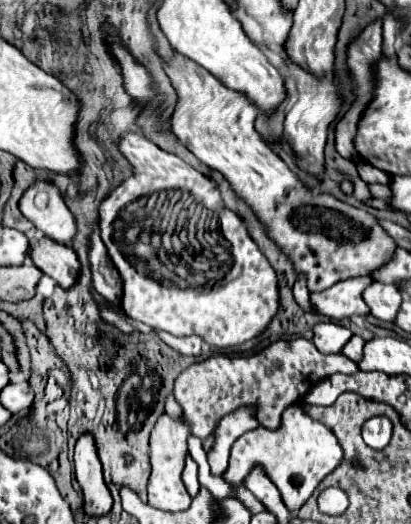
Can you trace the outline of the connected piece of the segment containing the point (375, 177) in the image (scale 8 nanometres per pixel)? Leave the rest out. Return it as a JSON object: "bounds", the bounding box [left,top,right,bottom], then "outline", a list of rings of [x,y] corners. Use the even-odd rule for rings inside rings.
{"bounds":[355,159,389,185],"outline":[[[357,159],[355,165],[357,165],[357,171],[359,171],[359,177],[365,183],[381,183],[381,185],[385,185],[385,181],[389,181],[387,173],[381,173],[381,169],[373,169],[373,165],[369,165],[367,161]]]}

